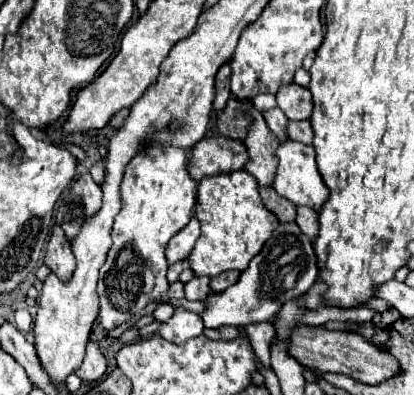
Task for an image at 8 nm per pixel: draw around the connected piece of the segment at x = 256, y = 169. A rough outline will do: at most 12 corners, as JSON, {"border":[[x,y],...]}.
{"border":[[251,109],[253,125],[245,141],[251,155],[245,171],[261,187],[273,187],[277,171],[275,135]]}

